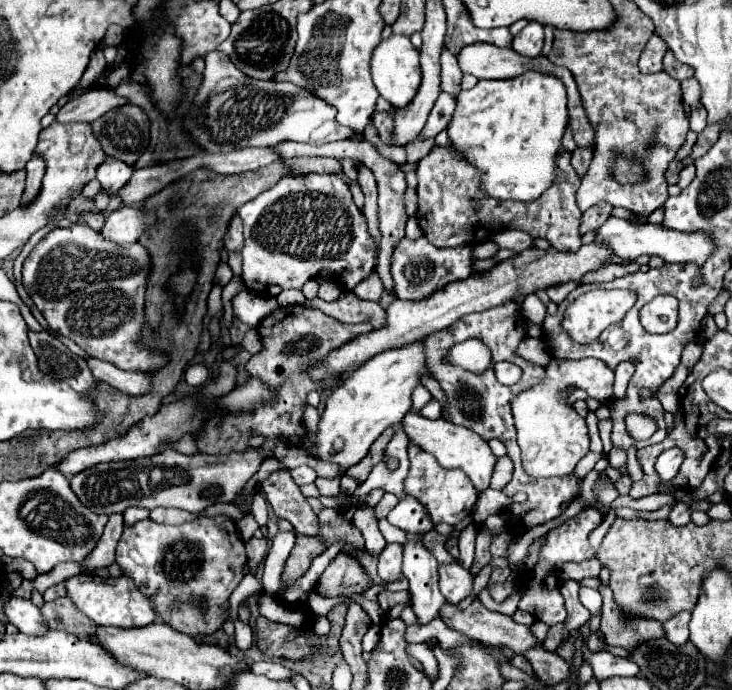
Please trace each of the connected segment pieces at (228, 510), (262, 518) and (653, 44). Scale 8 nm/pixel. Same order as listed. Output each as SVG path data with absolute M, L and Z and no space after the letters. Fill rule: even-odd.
M217 503L217 505L211 505L209 509L205 509L205 511L203 511L203 513L199 513L199 515L217 515L217 513L229 515L235 523L243 517L243 513L241 513L235 505L231 505L231 503Z
M255 493L253 499L253 507L251 507L251 515L255 517L255 521L259 523L259 527L265 527L268 522L268 504L261 493Z
M653 35L647 41L647 45L645 45L643 53L641 53L641 59L639 59L641 73L659 73L659 71L663 71L661 61L663 61L663 55L665 53L667 53L665 41L661 41L661 37Z

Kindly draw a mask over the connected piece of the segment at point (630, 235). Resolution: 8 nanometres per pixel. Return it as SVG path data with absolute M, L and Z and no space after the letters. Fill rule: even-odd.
M609 217L605 225L597 229L595 241L599 245L607 245L621 259L637 259L641 255L659 255L669 263L695 261L697 265L703 265L705 259L715 251L713 241L705 233L679 233L679 231L665 229L661 225L651 225L651 223L635 225L631 221L617 219L617 217Z

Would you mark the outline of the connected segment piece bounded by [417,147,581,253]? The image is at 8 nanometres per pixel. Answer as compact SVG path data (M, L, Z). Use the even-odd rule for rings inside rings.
M433 147L433 151L419 161L417 169L417 193L419 193L419 209L417 221L423 229L423 235L435 247L459 247L467 243L479 243L489 239L491 233L501 229L519 229L529 233L533 239L547 239L555 249L575 253L581 247L579 235L579 221L581 211L575 201L577 185L581 185L579 175L571 167L571 155L567 151L559 153L557 159L557 179L553 185L531 203L519 201L495 201L487 197L481 189L479 171L455 149L449 151L447 147Z

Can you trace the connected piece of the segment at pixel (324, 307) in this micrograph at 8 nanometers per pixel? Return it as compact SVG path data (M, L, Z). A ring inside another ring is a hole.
M345 291L337 301L327 303L319 297L305 301L305 307L309 309L319 309L329 317L335 317L341 323L361 323L367 321L375 329L381 329L385 325L385 309L379 303L373 301L361 301L353 293Z

